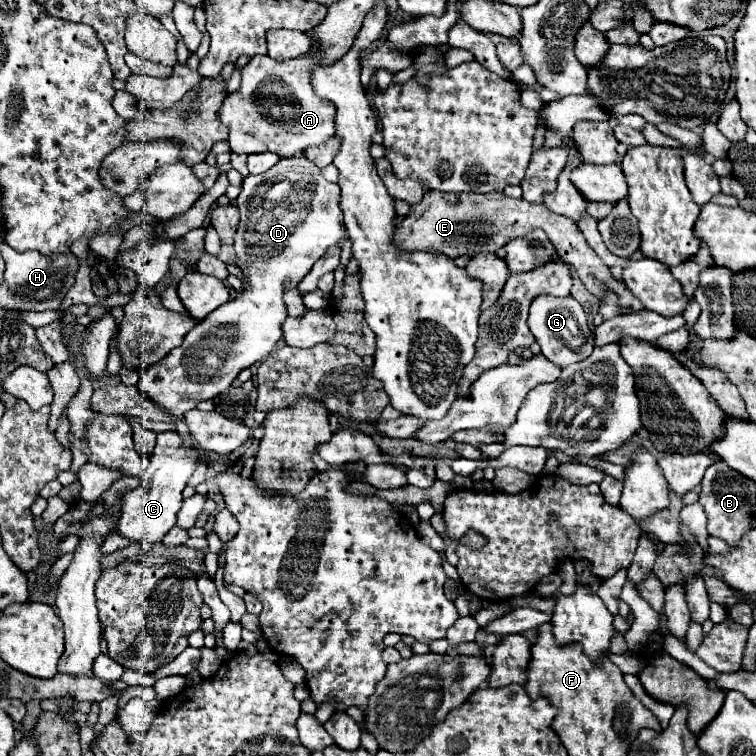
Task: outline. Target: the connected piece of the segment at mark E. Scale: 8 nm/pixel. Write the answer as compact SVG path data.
M426 191L422 201L410 207L410 213L398 223L396 227L396 249L404 251L436 251L444 253L452 259L456 257L474 257L480 253L496 253L502 245L506 245L510 239L524 237L532 229L542 229L548 239L552 241L556 253L560 259L564 259L568 265L572 265L586 285L586 289L598 297L606 297L606 289L618 295L618 305L622 313L636 313L638 309L644 309L632 293L628 293L628 287L614 279L610 273L610 267L594 253L594 249L586 243L582 231L574 221L570 221L564 215L552 213L542 203L528 203L524 199L510 199L504 193L442 193L442 191Z

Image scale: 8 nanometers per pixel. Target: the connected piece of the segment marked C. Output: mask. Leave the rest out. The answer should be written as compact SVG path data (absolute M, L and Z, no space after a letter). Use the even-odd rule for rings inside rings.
M176 431L160 433L154 453L150 457L150 467L142 475L142 485L124 495L116 531L132 543L140 543L142 547L146 547L146 551L150 549L150 545L160 543L164 535L176 525L176 513L182 507L182 489L186 487L186 481L192 477L198 459L198 445L186 447L184 439Z

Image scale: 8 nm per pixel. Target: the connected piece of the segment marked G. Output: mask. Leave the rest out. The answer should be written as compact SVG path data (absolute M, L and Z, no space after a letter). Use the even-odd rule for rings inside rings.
M540 295L536 301L530 305L530 317L528 317L528 327L538 341L542 355L558 365L560 369L584 361L586 357L592 355L594 349L594 335L588 325L586 313L582 305L574 297L552 297L552 295Z

